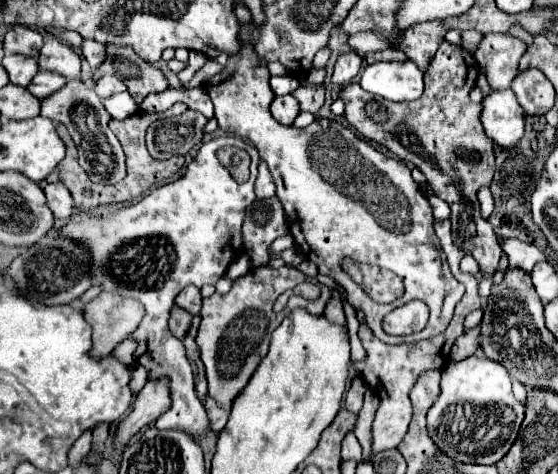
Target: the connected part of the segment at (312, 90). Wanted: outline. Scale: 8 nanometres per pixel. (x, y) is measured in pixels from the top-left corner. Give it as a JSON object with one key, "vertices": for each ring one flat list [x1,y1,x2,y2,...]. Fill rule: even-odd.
{"vertices":[[300,85,298,89,292,91,292,97,300,101,300,111,310,111,318,113,320,107,324,105,324,87,310,87,310,85]]}

